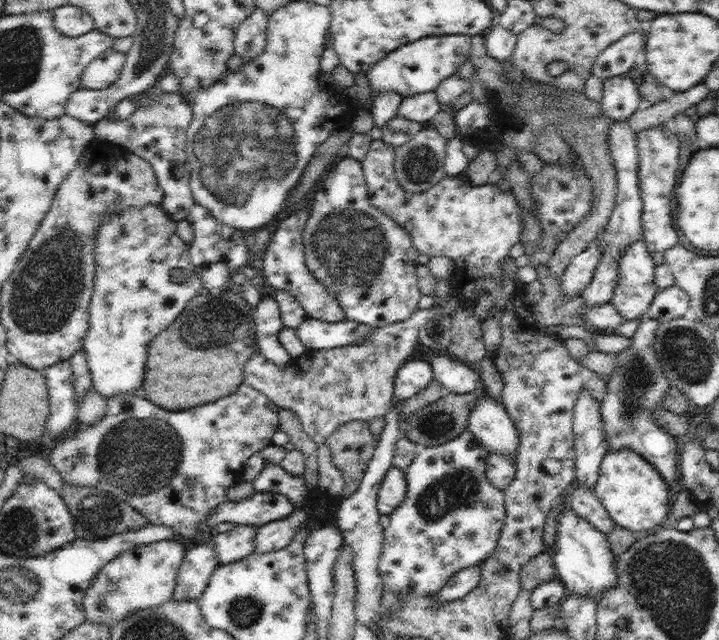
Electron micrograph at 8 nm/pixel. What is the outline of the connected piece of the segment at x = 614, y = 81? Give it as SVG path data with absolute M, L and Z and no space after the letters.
M626 75L612 76L603 82L601 110L607 118L629 119L638 109L640 99L636 82Z

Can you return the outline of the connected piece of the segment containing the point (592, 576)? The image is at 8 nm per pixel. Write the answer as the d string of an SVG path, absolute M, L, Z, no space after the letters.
M566 504L558 516L556 541L549 548L553 553L556 575L562 581L569 594L598 597L602 591L616 585L617 574L614 568L614 554L607 536L600 532L588 520L581 518Z

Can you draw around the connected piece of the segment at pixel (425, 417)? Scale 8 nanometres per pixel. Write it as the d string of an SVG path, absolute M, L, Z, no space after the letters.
M485 386L464 394L445 393L444 397L434 404L418 410L407 418L407 423L403 423L403 436L419 447L432 447L449 442L466 431L472 408L484 393L488 393Z

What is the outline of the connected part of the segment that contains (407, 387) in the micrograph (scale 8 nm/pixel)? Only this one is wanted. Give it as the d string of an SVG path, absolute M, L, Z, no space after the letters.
M410 359L398 370L393 392L397 401L406 401L430 385L433 380L432 366L425 360Z

